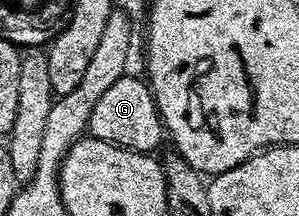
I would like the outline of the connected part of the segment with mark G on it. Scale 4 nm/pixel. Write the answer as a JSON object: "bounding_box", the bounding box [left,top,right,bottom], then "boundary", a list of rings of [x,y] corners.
{"bounding_box":[88,74,164,153],"boundary":[[[133,74],[121,76],[116,82],[112,82],[112,86],[108,86],[108,90],[104,90],[100,98],[96,98],[88,132],[104,142],[130,148],[133,152],[157,153],[157,148],[162,144],[162,136],[164,140],[164,125],[149,83],[145,79],[137,80]]]}

